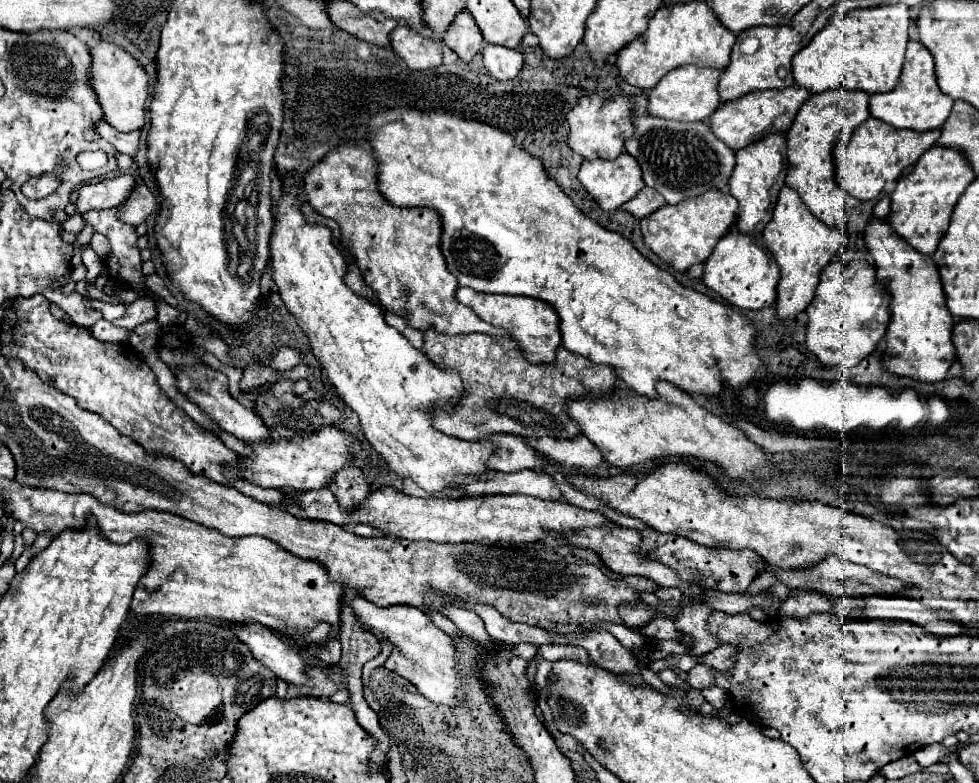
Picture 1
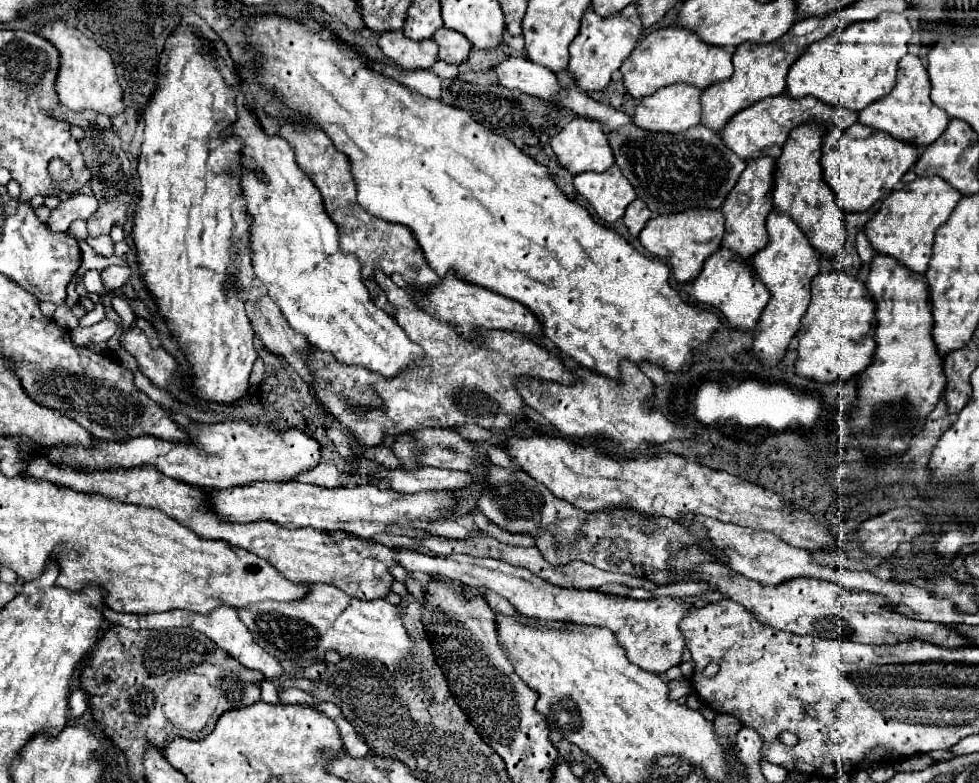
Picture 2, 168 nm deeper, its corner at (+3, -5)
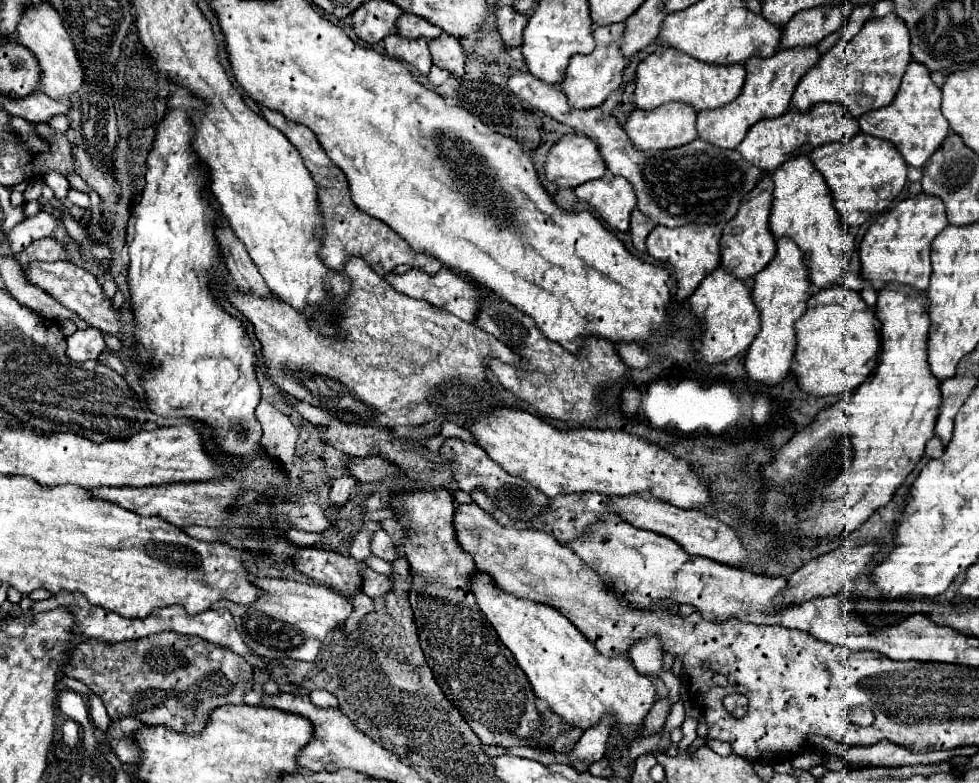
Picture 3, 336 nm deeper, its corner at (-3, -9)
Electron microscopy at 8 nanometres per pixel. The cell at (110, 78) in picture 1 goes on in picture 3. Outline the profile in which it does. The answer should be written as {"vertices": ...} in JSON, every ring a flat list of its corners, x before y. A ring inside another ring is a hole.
{"vertices":[[41,3,37,9,29,7,17,25,15,41,27,45,39,57,39,65,43,69,43,93,47,93,53,99,67,99,83,87,83,81,87,77,83,61,77,55,77,49,63,25,61,15,51,5]]}

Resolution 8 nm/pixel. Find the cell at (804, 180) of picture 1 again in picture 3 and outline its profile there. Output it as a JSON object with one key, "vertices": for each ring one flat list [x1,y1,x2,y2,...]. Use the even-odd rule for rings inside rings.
{"vertices":[[797,155,785,161,771,177,775,183,773,191,773,207,769,217,771,233,779,237,791,237,805,255,805,263,809,267,809,279,817,289,833,285,843,271,845,257,851,253,851,233,839,221,839,213,833,205,831,193,823,175,815,169,815,165,807,159,809,155]]}

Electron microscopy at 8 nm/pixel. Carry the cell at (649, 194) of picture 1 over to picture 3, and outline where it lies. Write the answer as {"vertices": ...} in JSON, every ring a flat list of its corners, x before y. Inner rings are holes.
{"vertices":[[635,209,631,213,631,229,629,229,629,233,633,237,633,245,635,245,637,251,641,251,641,253,645,251,645,239,653,231,653,227,655,227,655,223,649,217,645,217,639,209]]}

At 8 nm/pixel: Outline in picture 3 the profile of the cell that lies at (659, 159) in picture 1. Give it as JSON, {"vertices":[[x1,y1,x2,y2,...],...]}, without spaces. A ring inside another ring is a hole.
{"vertices":[[515,69,509,77,507,87,519,97,519,101,593,139,603,153,607,169,613,175,625,177,633,185,639,211,651,217,657,225,681,227,687,223,727,223,737,213,739,201,755,187,763,173,761,169,755,169,755,165,745,161,739,151,721,149,703,139,695,139,687,145,663,151,639,151,629,141,623,125,613,115,605,115,601,107,569,107,567,95,559,89,559,85,545,83,529,71]]}

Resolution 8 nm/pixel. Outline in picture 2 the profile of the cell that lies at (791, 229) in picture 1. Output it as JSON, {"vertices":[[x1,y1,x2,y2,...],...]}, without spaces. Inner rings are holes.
{"vertices":[[771,213,767,217,767,231,769,245,753,257,753,269,761,283,769,289,771,297,759,319,759,333,753,341,753,353,761,365,771,369,783,359,789,341,799,331,801,317,805,315,811,299,809,285,811,279,819,273,821,257,809,245,805,233,793,223,793,219,789,219,783,213]]}

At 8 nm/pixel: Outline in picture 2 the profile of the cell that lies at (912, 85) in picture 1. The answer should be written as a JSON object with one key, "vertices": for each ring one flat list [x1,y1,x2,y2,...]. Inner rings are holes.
{"vertices":[[907,53,899,61,897,85,893,87,893,91,889,95,885,95,883,99,867,105,863,111,859,111,859,123,885,131,891,137,911,143,915,147,927,147,927,145,935,143,939,139,939,135,943,135,943,131,947,129,947,123,949,123,949,117,943,113,943,109,933,105,929,93,931,93,931,83,929,83,925,65,921,63,919,57]]}

